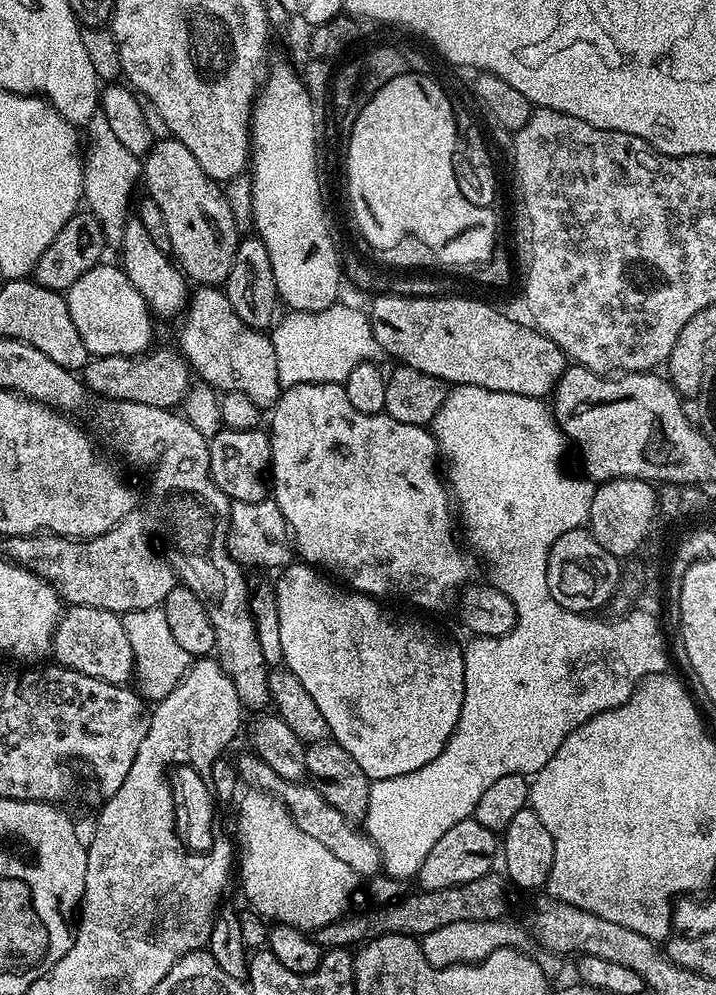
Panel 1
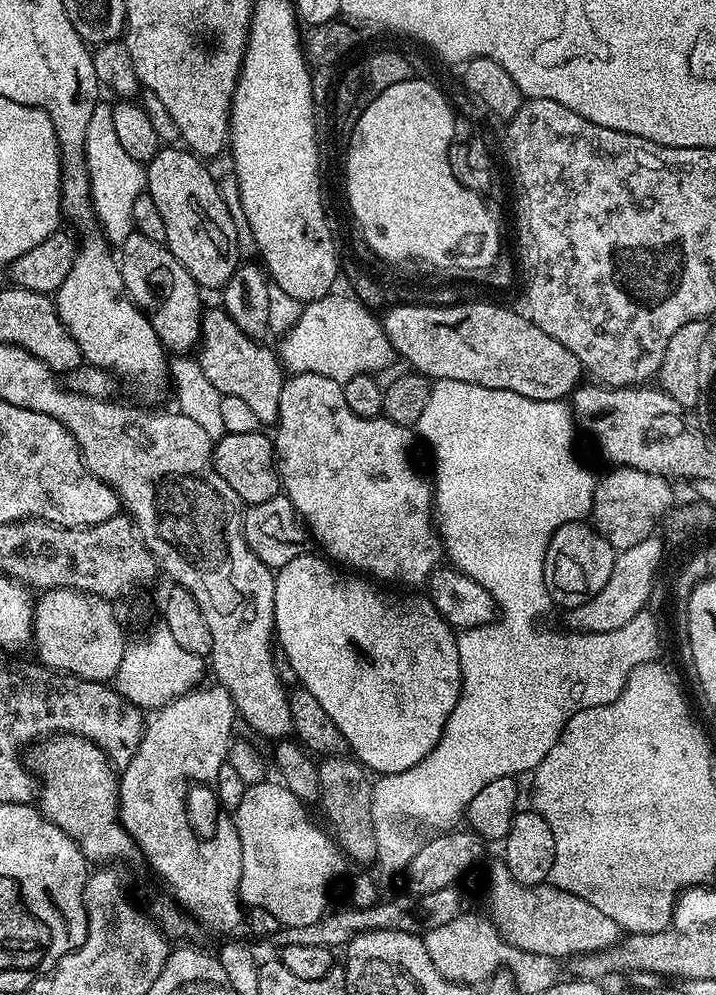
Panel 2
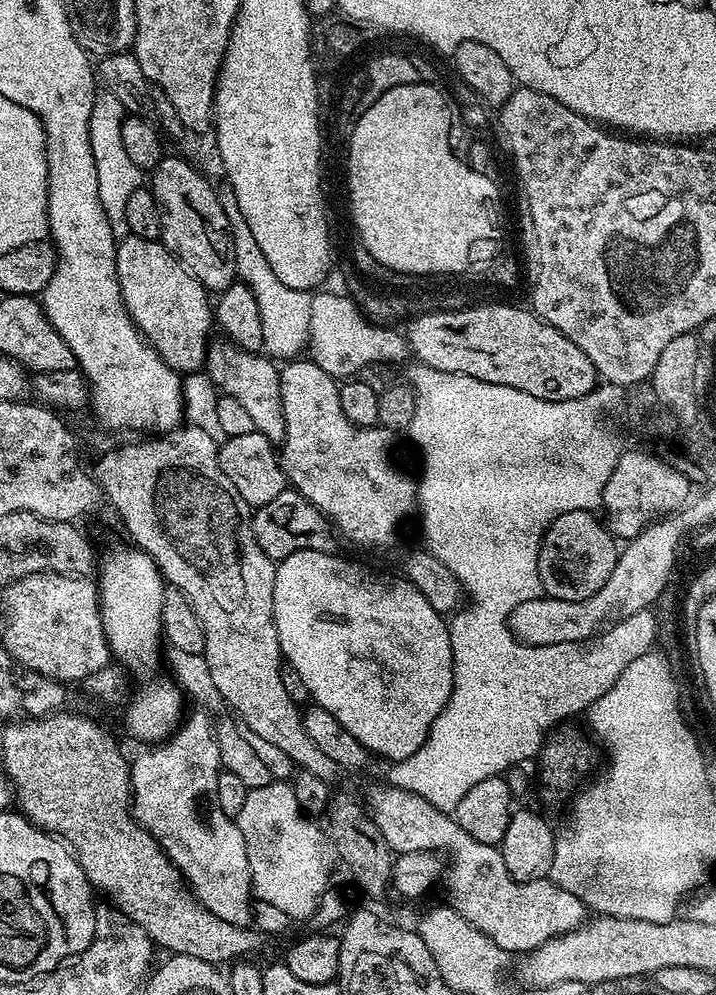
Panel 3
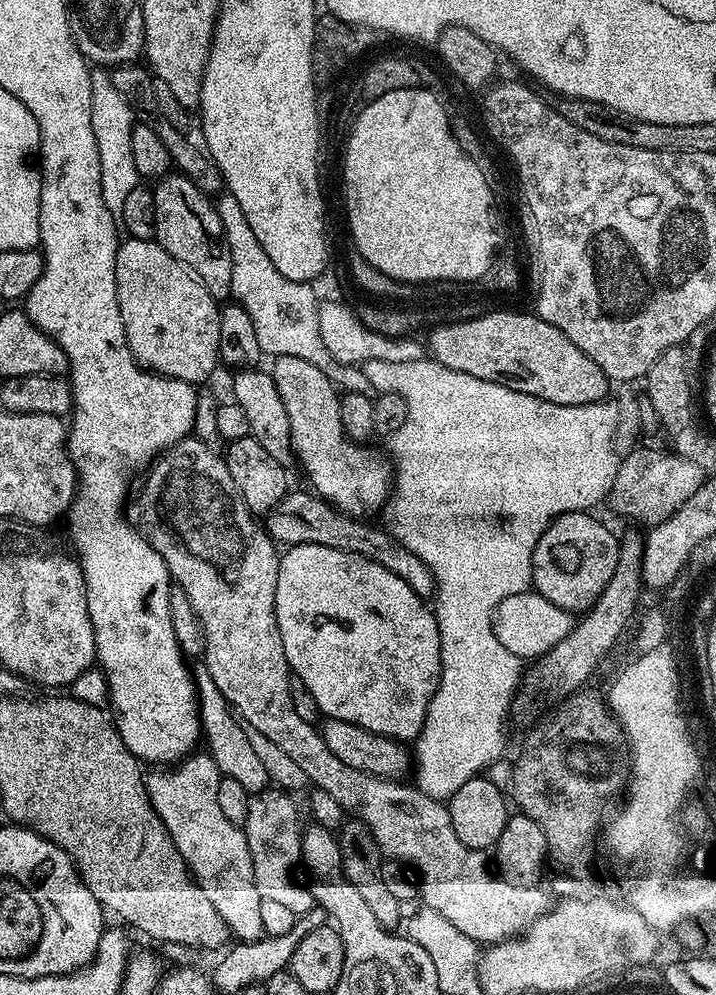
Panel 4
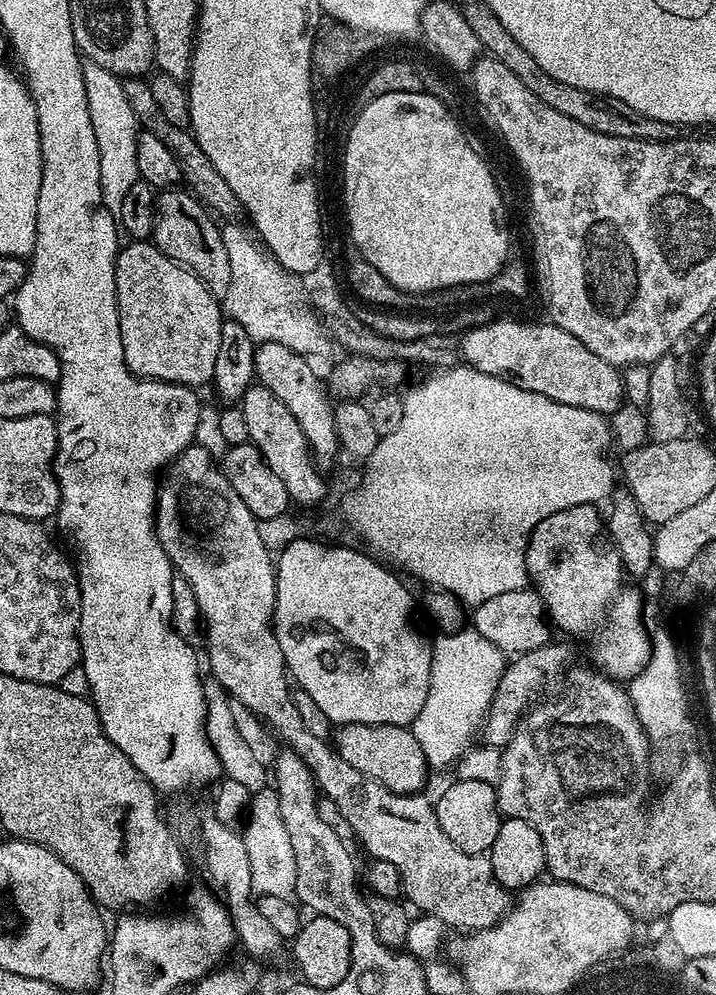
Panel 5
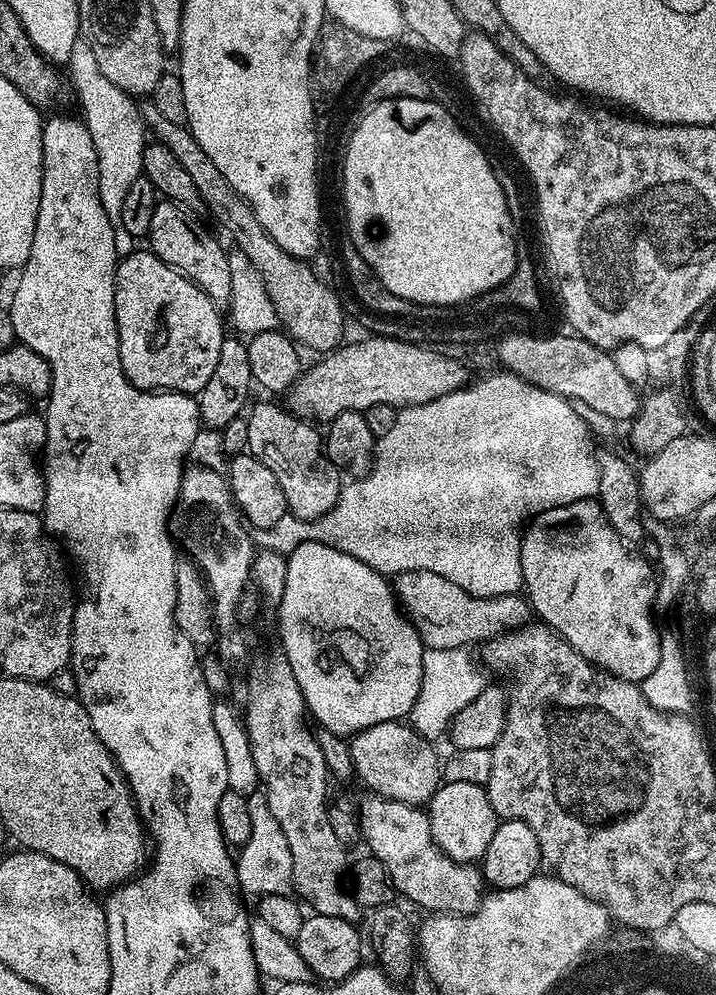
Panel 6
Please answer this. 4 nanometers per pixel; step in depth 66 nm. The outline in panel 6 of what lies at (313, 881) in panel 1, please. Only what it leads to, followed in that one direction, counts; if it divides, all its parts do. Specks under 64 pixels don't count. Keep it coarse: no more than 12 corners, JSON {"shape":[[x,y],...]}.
{"shape":[[263,791],[236,877],[257,897],[292,892],[292,855]]}

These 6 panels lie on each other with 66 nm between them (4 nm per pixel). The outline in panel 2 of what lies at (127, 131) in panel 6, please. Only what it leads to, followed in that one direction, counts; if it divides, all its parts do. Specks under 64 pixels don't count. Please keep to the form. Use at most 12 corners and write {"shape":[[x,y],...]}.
{"shape":[[96,103],[84,165],[98,231],[119,246],[136,227],[146,168]]}

